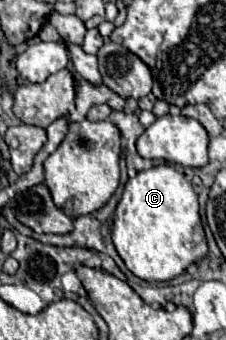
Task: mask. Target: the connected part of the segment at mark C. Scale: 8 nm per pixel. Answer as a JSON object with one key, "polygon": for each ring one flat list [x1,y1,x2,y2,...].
{"polygon":[[170,164,138,172,126,182,114,216,112,240,126,268,146,282,170,282,208,254,198,196,184,172]]}

